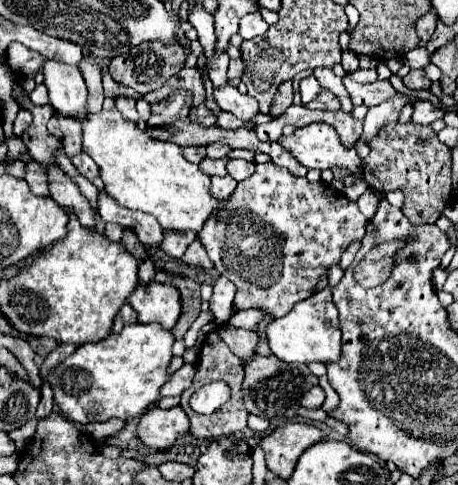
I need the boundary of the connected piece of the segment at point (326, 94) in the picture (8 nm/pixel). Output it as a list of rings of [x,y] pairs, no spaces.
[[[322,89],[316,99],[312,99],[308,103],[308,109],[322,109],[322,111],[338,111],[340,109],[340,101],[336,95],[332,95],[328,89]]]

